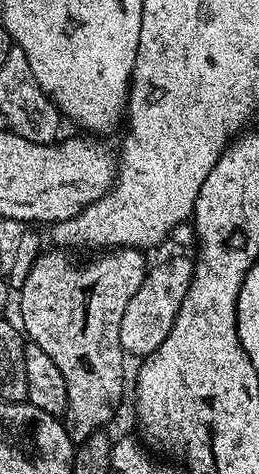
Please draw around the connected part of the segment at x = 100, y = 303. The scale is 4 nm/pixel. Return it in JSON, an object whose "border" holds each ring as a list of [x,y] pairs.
{"border":[[[115,247],[110,251],[103,251],[100,257],[95,257],[92,261],[87,261],[84,265],[78,265],[72,255],[67,251],[53,251],[55,253],[43,253],[31,265],[31,270],[27,273],[27,278],[23,281],[23,286],[19,289],[19,317],[23,320],[21,324],[22,332],[25,334],[26,340],[32,345],[41,347],[41,351],[45,351],[45,355],[49,355],[49,359],[53,359],[53,363],[57,363],[57,368],[61,370],[61,375],[65,375],[65,391],[67,392],[67,411],[63,414],[61,420],[63,426],[67,428],[69,439],[76,443],[82,443],[89,439],[89,435],[100,432],[115,417],[115,412],[119,409],[119,404],[123,401],[123,360],[125,354],[121,347],[121,315],[125,315],[125,307],[129,307],[129,299],[133,299],[133,295],[137,295],[137,287],[141,287],[143,275],[145,272],[145,264],[143,265],[143,257],[145,257],[142,249],[129,249],[126,247]]]}

